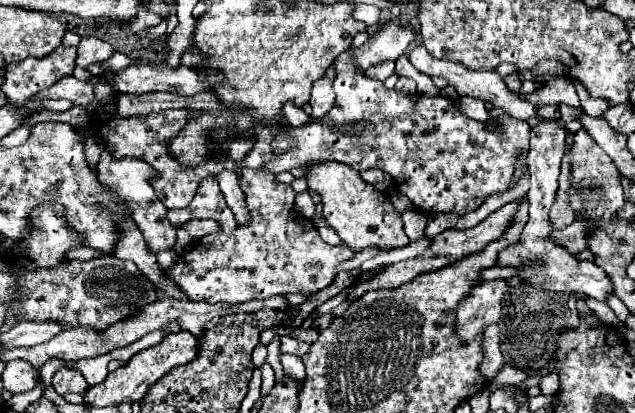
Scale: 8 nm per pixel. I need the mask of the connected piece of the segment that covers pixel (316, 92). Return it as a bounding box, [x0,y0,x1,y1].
[311,67,335,119]

